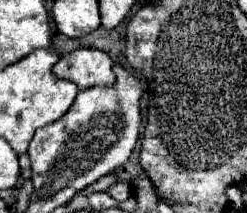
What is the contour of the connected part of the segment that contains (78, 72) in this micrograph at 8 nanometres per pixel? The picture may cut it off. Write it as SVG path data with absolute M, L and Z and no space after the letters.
M79 48L69 56L63 56L53 67L53 73L60 79L75 82L79 90L93 86L111 86L115 74L111 70L113 60L95 48Z

